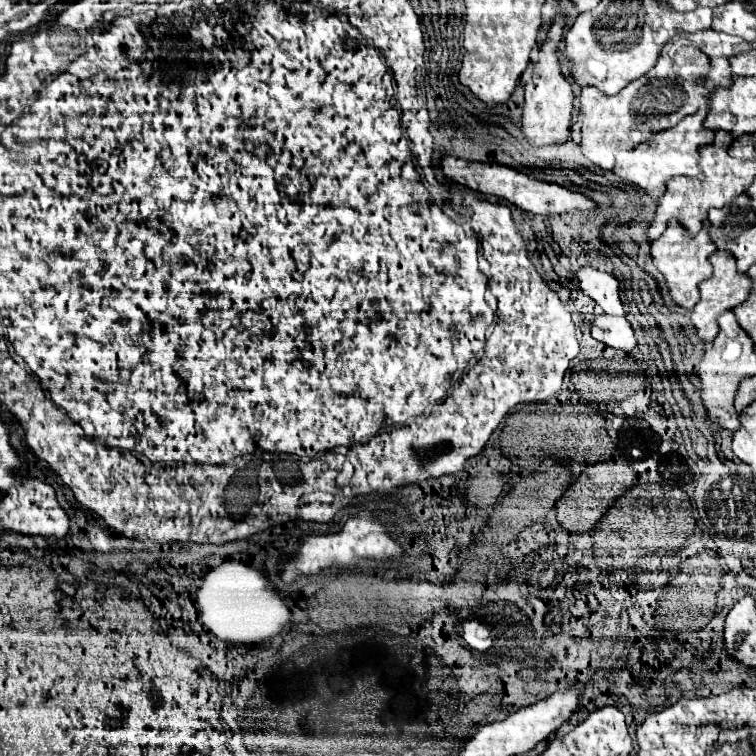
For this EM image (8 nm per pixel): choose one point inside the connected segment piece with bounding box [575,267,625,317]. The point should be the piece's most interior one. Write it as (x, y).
(601, 287)

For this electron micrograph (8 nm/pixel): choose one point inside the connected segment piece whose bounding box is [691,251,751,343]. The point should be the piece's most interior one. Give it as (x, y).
(727, 287)

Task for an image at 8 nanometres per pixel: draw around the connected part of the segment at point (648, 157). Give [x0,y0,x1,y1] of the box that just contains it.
[611,109,715,199]

